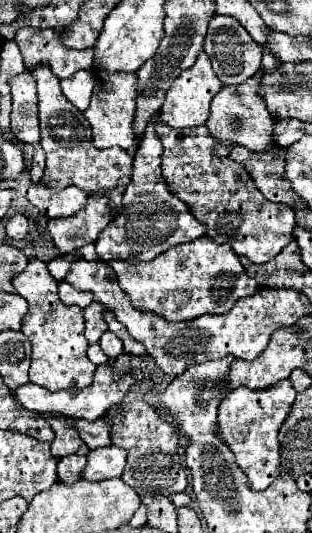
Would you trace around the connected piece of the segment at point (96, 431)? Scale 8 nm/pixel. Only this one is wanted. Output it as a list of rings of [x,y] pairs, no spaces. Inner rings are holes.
[[[63,417],[67,421],[71,421],[75,425],[75,429],[79,431],[83,443],[89,449],[99,449],[99,447],[107,447],[111,445],[111,437],[109,437],[109,423],[101,417],[99,421],[81,421],[81,419],[69,419]]]

